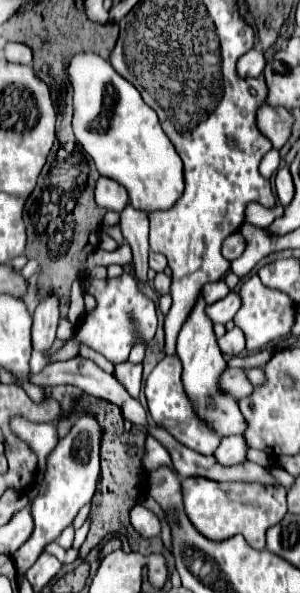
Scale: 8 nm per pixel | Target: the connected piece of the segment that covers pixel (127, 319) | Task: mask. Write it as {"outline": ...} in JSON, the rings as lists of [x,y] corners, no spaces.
{"outline":[[[124,273],[122,277],[104,279],[104,281],[88,279],[86,291],[96,297],[96,303],[98,303],[96,309],[82,319],[82,325],[76,331],[76,337],[70,339],[60,351],[56,351],[54,355],[44,355],[44,353],[34,351],[30,357],[30,371],[32,373],[40,373],[52,361],[66,361],[66,359],[76,357],[78,355],[78,343],[86,343],[94,351],[100,351],[112,363],[124,363],[138,337],[144,341],[150,341],[154,337],[154,333],[156,333],[156,307],[142,293],[134,275]]]}

